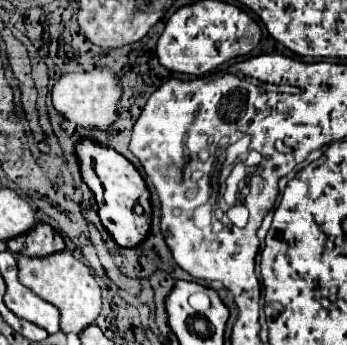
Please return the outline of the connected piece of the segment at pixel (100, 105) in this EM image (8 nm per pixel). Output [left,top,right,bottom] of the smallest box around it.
[51,70,121,130]

